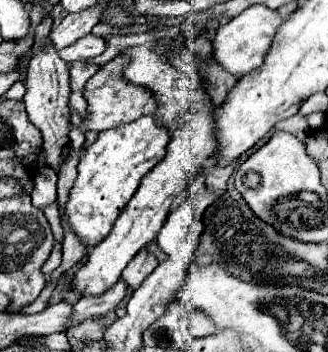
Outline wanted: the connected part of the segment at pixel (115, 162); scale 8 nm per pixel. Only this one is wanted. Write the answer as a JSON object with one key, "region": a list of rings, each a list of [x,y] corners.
{"region":[[[141,116],[133,124],[121,124],[121,128],[105,130],[97,142],[91,144],[77,166],[77,180],[69,192],[67,216],[77,236],[83,238],[85,246],[99,244],[127,206],[131,196],[141,184],[141,178],[153,170],[165,158],[171,136],[153,120],[153,116]]]}

